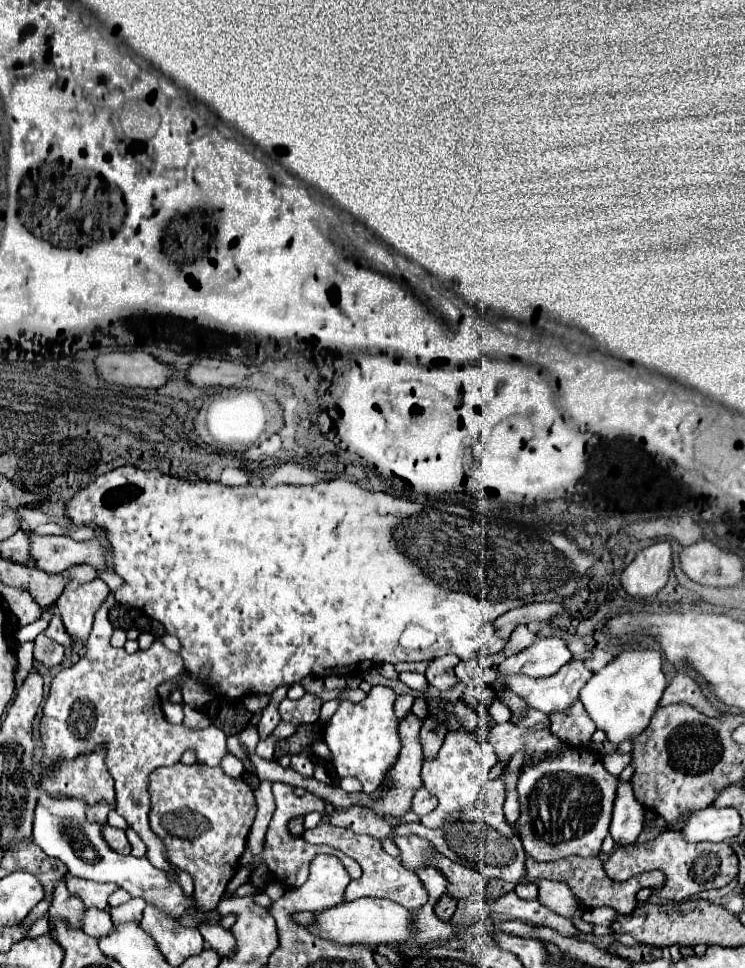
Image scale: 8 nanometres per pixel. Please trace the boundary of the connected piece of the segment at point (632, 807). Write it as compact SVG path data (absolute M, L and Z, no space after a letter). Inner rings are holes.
M620 780L614 802L614 816L610 824L610 836L618 846L626 846L636 840L642 828L644 828L644 806L636 800L632 784Z

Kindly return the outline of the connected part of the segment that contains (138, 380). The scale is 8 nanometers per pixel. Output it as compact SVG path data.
M140 350L100 354L94 362L98 368L98 376L106 384L120 384L120 386L160 388L168 380L172 380L178 372L174 364L162 362L156 356Z

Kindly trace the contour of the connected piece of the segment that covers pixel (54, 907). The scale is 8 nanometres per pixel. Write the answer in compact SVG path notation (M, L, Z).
M64 876L60 882L54 884L54 896L52 896L52 904L50 904L50 918L64 918L70 926L80 926L80 920L82 920L82 910L84 910L84 904L74 896L74 894L68 894L68 888L66 888L66 882L68 882L68 876Z

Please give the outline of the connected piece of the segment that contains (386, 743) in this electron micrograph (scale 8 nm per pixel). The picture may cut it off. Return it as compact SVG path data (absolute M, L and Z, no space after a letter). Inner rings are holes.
M374 686L366 700L354 704L350 700L340 700L336 714L324 726L324 742L332 752L332 764L340 778L354 776L360 780L364 792L374 792L382 776L396 764L402 750L402 738L398 734L398 718L394 714L396 692L388 686Z

